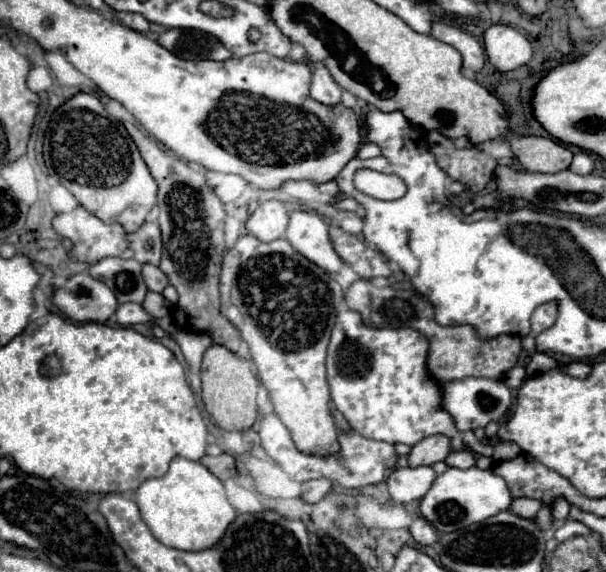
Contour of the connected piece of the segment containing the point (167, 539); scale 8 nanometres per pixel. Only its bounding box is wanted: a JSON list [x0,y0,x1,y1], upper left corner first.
[135,457,237,551]

